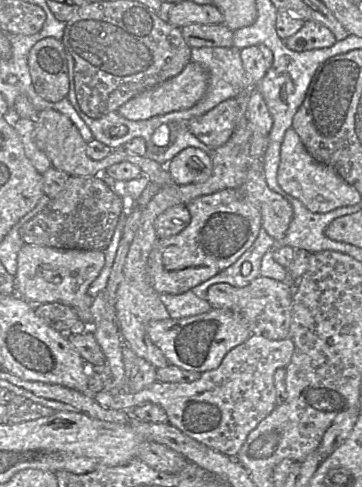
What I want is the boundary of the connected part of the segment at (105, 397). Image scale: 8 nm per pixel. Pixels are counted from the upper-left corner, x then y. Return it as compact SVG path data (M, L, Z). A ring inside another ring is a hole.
M251 335L230 350L218 368L201 373L195 381L156 381L135 393L102 390L93 398L102 406L125 411L146 403L157 404L166 411L167 423L210 448L236 457L249 433L278 404L274 374L278 368L288 365L294 350L291 337L271 340L261 335Z

